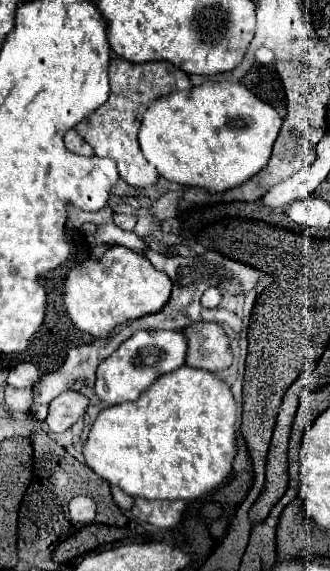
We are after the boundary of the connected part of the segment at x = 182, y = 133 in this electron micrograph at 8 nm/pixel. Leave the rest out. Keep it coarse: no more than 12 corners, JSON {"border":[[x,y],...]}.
{"border":[[238,82],[152,102],[160,176],[216,194],[268,164],[282,118]]}

